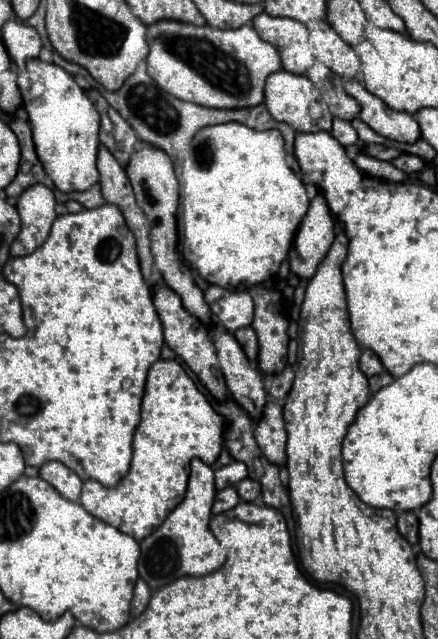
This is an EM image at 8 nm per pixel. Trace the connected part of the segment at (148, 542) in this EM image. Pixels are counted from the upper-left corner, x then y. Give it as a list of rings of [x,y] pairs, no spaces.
[[[199,458],[191,460],[191,474],[187,484],[187,494],[181,504],[169,512],[165,522],[141,540],[141,560],[139,560],[139,576],[149,584],[151,590],[167,586],[169,582],[181,576],[205,576],[225,562],[225,550],[219,546],[215,536],[209,530],[211,506],[215,498],[215,482],[211,466],[203,464]]]

